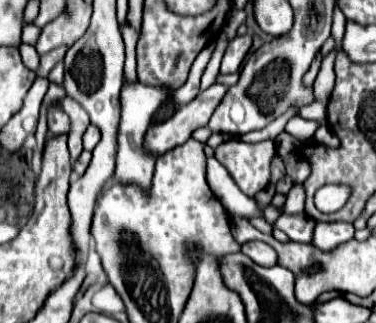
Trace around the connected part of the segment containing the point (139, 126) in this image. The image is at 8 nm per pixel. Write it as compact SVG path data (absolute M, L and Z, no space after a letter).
M123 82L121 88L121 120L119 120L119 132L117 132L117 168L115 168L115 180L123 184L135 184L141 190L151 188L151 178L153 178L153 166L155 158L147 156L143 150L143 136L151 124L153 114L157 108L163 104L167 98L167 90L163 88L153 88L153 86L143 86L141 82Z

